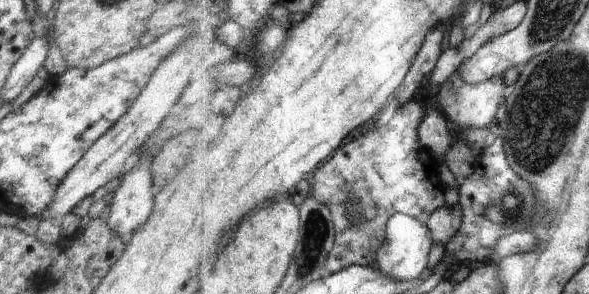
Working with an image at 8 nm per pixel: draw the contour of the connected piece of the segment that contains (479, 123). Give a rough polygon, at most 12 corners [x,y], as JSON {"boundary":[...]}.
{"boundary":[[460,72],[440,102],[462,128],[496,128],[508,98],[504,75],[465,83]]}

